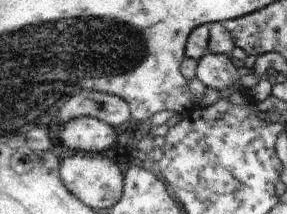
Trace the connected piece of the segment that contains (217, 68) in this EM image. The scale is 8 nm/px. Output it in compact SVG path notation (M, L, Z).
M207 52L200 57L195 67L195 77L206 88L223 91L235 87L239 81L238 63L229 55Z

